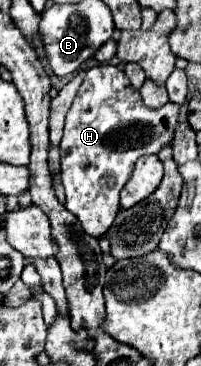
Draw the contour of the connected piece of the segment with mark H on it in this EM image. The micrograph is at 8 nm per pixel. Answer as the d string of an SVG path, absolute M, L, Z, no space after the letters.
M110 63L96 65L86 71L78 95L66 115L64 137L60 143L60 153L62 153L60 177L66 189L66 209L72 215L76 215L86 235L102 237L110 229L116 213L120 211L120 191L128 183L136 161L144 155L156 155L166 145L172 143L178 125L178 113L180 109L174 103L166 103L166 107L160 109L148 109L142 103L140 93L130 85L124 71L120 71Z

